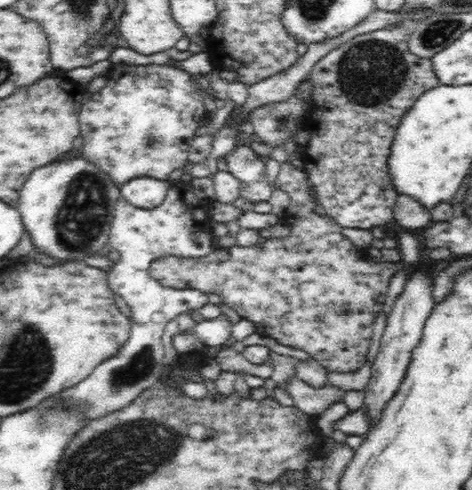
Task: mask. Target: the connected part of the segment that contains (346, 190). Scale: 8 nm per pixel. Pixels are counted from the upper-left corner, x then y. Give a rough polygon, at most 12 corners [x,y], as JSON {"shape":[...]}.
{"shape":[[395,24],[315,63],[302,169],[342,228],[393,222],[404,116],[440,85]]}

